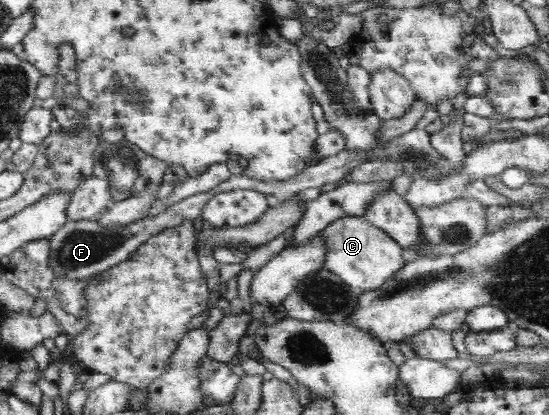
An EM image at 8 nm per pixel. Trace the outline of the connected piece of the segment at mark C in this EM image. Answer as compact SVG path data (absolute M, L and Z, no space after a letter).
M345 217L322 230L322 235L329 244L326 269L334 272L346 284L364 292L377 291L398 272L405 268L405 250L390 235L374 227L362 217Z

